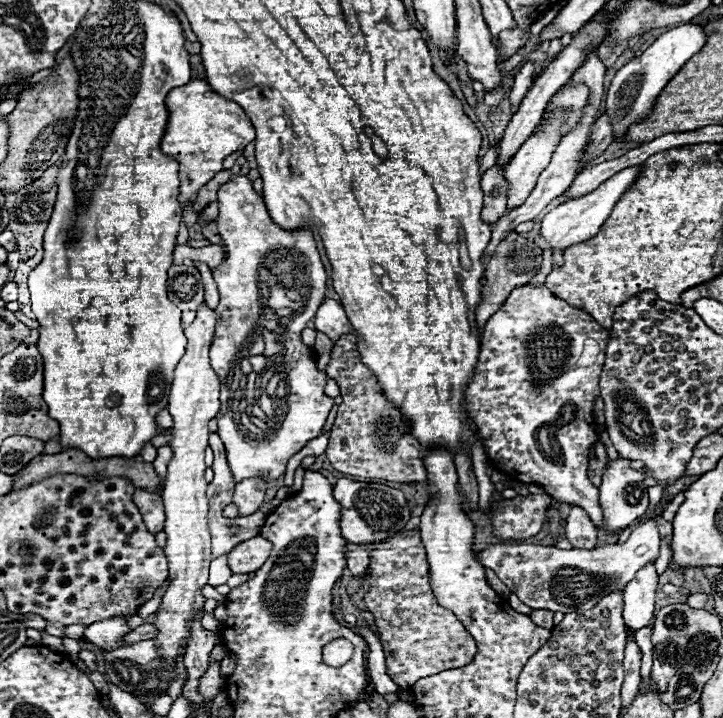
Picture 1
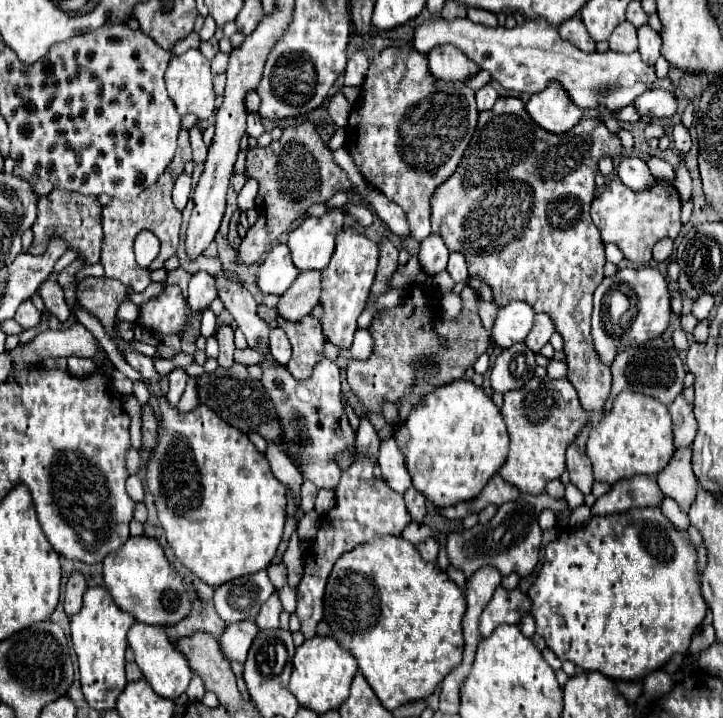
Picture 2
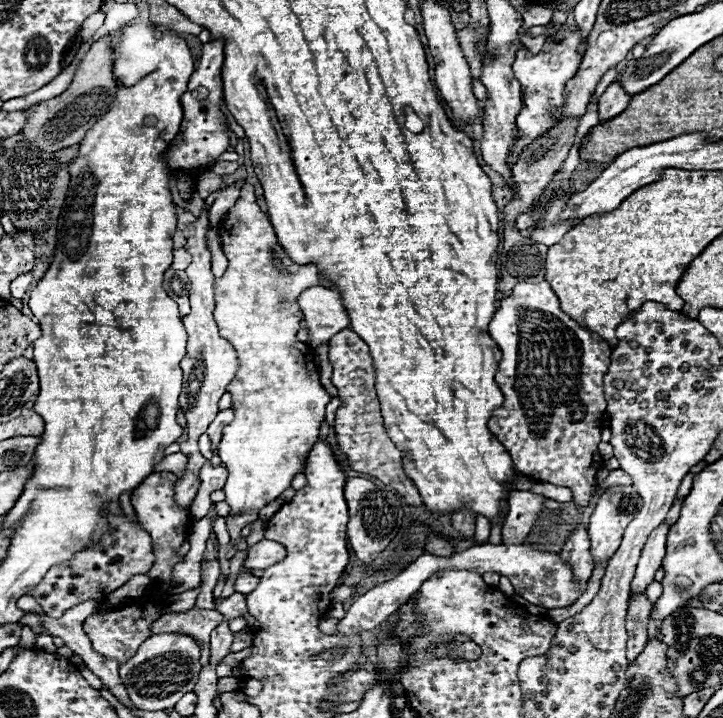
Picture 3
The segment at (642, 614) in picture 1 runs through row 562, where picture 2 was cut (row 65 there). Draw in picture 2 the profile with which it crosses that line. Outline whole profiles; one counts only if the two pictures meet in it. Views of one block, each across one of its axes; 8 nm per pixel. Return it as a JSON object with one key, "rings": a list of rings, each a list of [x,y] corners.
{"rings":[[[648,24],[638,28],[638,52],[642,56],[642,60],[646,60],[646,64],[654,66],[658,56],[660,56],[660,48],[662,48],[662,40],[660,34],[656,34]]]}

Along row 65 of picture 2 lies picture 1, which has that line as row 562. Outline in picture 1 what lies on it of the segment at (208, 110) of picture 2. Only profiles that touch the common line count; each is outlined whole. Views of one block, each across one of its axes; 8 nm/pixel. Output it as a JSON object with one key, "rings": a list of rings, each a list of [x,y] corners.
{"rings":[[[200,304],[196,312],[196,320],[184,328],[188,338],[188,348],[182,360],[174,370],[174,382],[170,392],[168,410],[174,418],[174,438],[172,446],[172,460],[168,464],[168,476],[164,482],[162,498],[166,508],[166,526],[164,532],[168,534],[166,542],[166,556],[170,564],[170,586],[162,598],[156,626],[160,658],[164,664],[172,664],[174,658],[180,656],[180,648],[190,636],[190,622],[194,614],[202,608],[206,598],[202,596],[200,588],[208,584],[208,566],[210,566],[210,534],[208,534],[208,498],[204,480],[204,450],[208,446],[208,422],[220,410],[220,380],[216,372],[210,368],[208,350],[216,330],[216,312],[206,304]]]}

